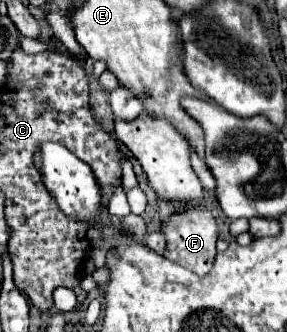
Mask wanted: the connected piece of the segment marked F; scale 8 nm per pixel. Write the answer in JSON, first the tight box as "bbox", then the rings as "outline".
{"bbox":[162,209,218,275],"outline":[[[188,209],[182,213],[172,213],[162,221],[162,233],[166,235],[166,251],[164,257],[192,269],[196,275],[206,275],[216,257],[216,241],[218,241],[218,225],[214,215],[208,209]]]}

